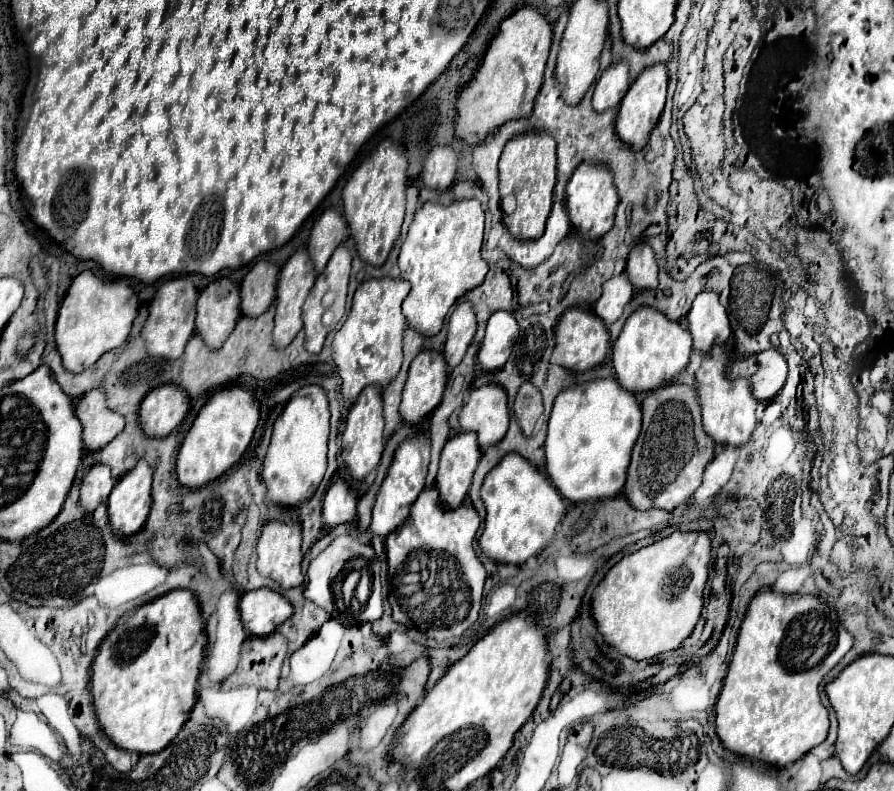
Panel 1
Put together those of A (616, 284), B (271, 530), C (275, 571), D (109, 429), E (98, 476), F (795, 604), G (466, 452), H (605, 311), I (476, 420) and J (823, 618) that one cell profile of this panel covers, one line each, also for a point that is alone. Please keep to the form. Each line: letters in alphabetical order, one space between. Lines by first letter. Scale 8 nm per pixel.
A H
B C
D
E
F J
G
I

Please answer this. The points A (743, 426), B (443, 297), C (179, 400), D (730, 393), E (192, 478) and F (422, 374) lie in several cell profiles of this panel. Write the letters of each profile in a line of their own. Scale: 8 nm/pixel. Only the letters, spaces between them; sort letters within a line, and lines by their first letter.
A D
B
C
E
F

